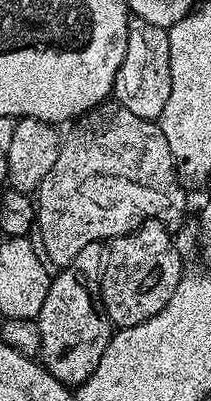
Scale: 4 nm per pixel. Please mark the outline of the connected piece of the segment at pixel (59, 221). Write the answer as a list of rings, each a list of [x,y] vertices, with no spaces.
[[[105,101],[80,116],[68,129],[60,144],[58,161],[54,161],[50,173],[40,182],[34,199],[38,235],[40,231],[38,243],[53,268],[59,269],[74,261],[86,245],[117,239],[119,235],[135,231],[147,219],[156,219],[169,229],[185,222],[185,188],[176,174],[176,162],[159,122],[135,116],[115,101]]]

